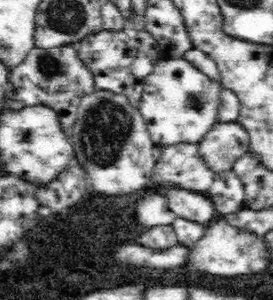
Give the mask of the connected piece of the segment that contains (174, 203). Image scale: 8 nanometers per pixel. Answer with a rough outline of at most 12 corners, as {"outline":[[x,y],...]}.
{"outline":[[166,186],[169,209],[186,220],[209,224],[216,219],[205,194]]}

